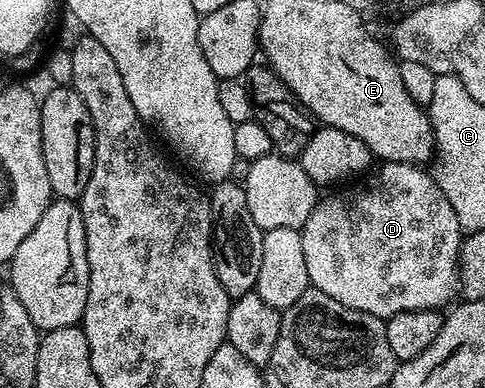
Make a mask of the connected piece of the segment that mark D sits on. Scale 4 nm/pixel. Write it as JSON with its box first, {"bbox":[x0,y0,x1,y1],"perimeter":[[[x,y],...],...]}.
{"bbox":[301,163,464,321],"perimeter":[[[382,163],[379,171],[367,174],[359,187],[347,186],[347,191],[338,191],[327,199],[319,198],[308,217],[307,223],[301,228],[304,241],[304,262],[308,265],[308,277],[311,288],[320,293],[328,293],[332,301],[340,301],[340,305],[348,305],[348,309],[356,309],[360,313],[375,315],[383,321],[393,317],[396,313],[408,313],[409,311],[436,311],[453,304],[456,299],[458,285],[458,254],[462,248],[464,232],[460,221],[456,221],[456,209],[448,205],[448,197],[436,185],[433,174],[429,170],[412,163]]]}

